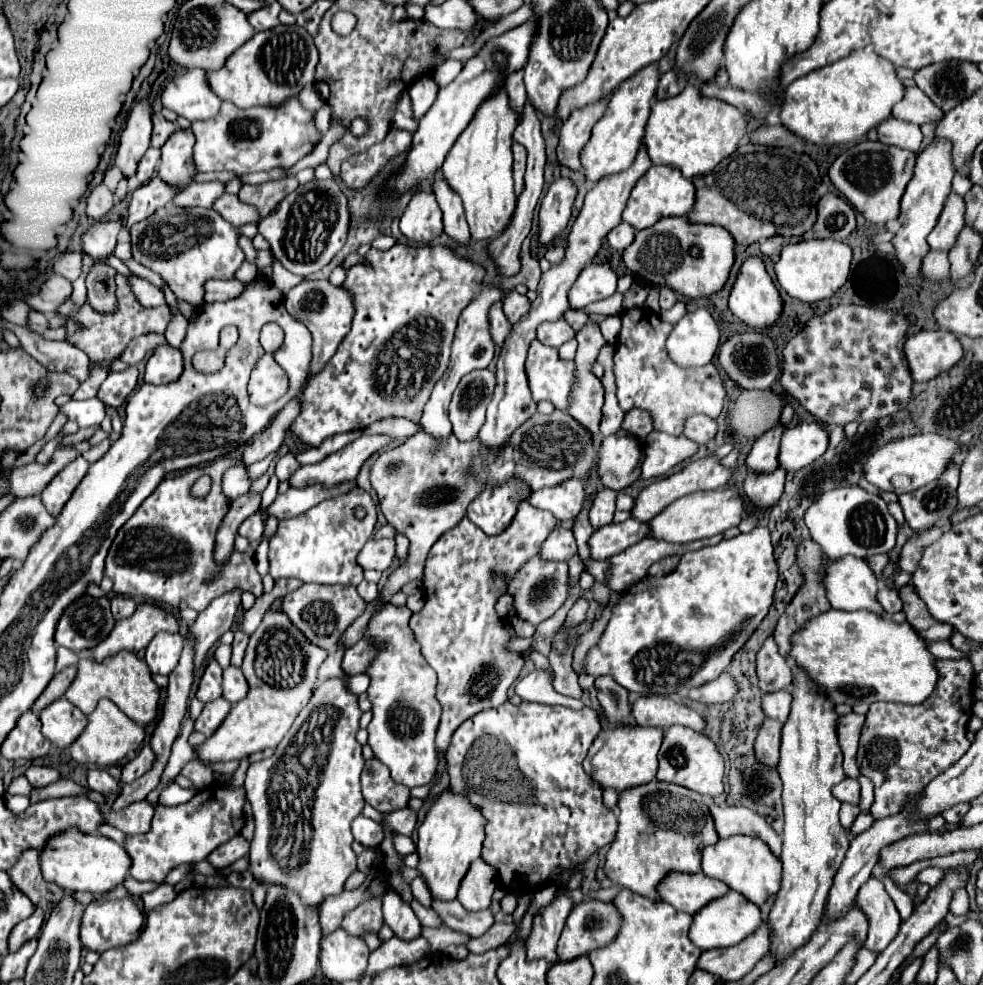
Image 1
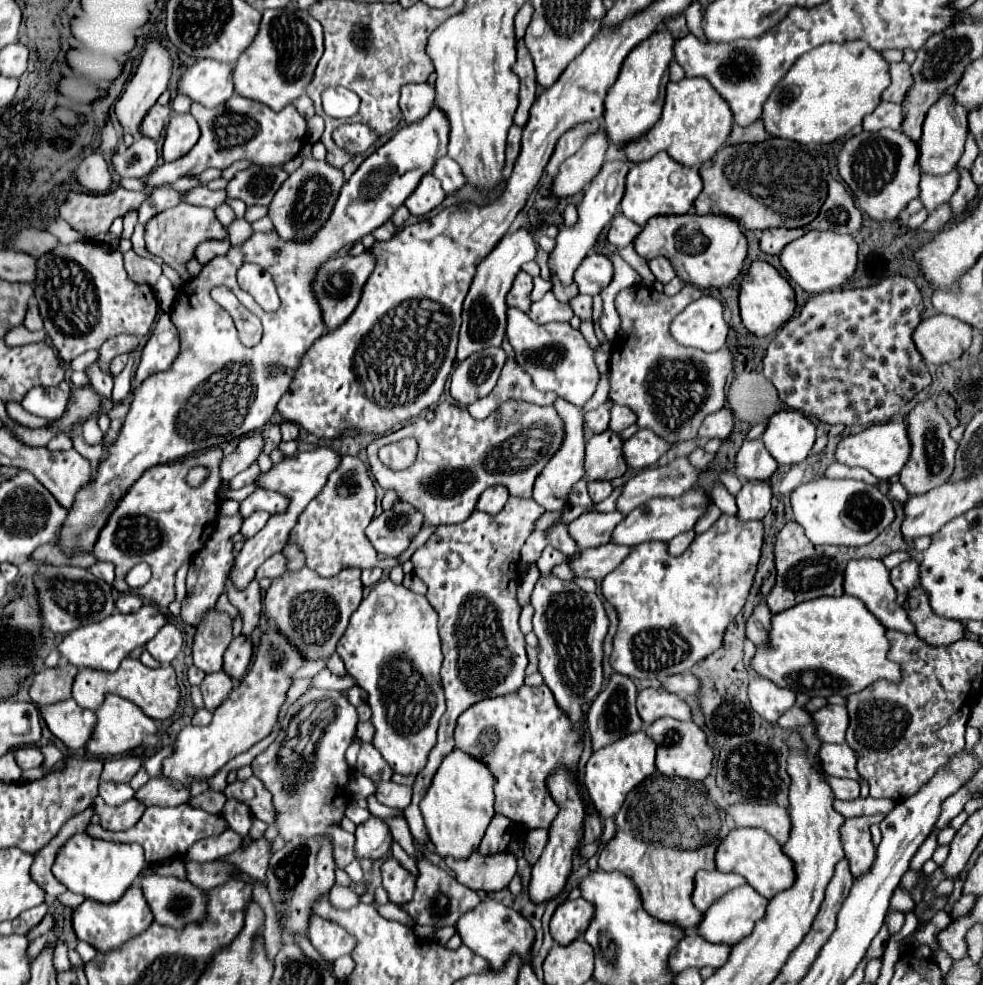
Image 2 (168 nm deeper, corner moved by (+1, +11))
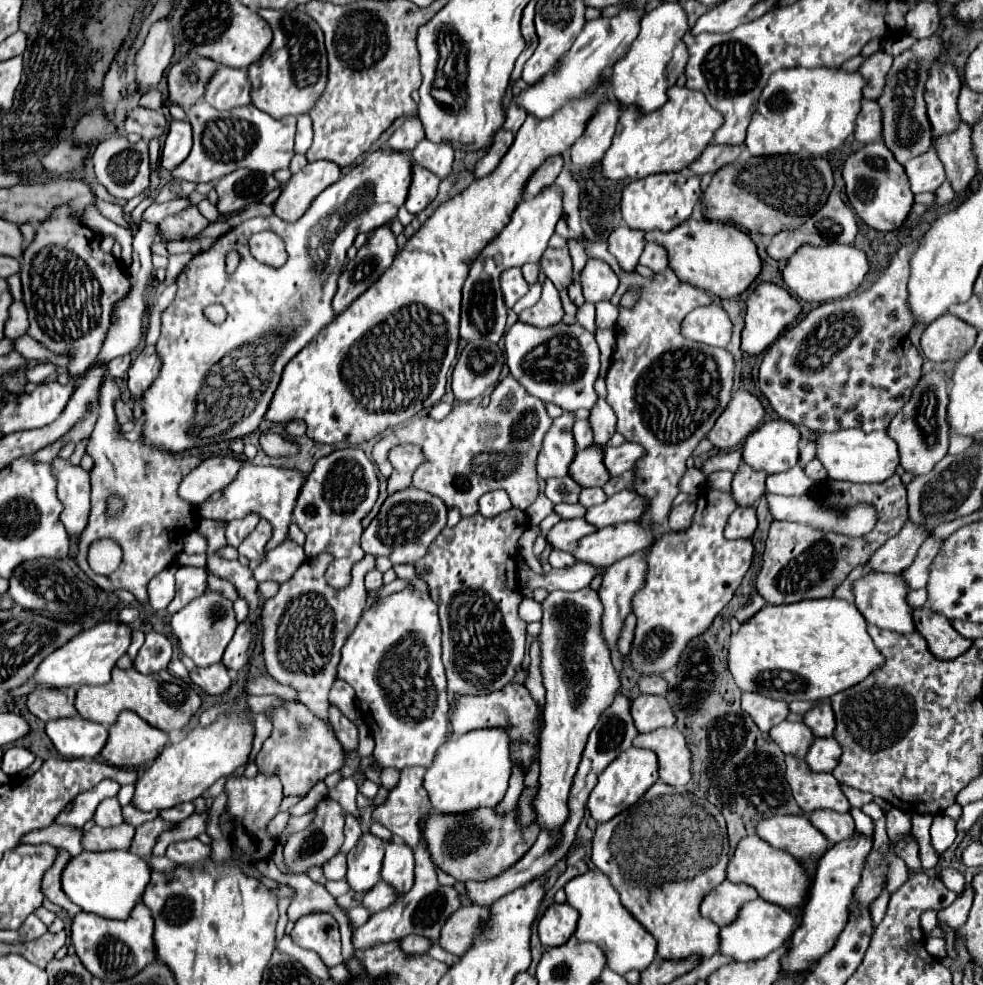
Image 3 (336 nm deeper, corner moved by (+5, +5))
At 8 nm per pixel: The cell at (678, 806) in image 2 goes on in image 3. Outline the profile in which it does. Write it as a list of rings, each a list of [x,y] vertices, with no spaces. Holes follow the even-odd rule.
[[[657,781],[635,805],[607,823],[597,825],[593,837],[595,867],[611,879],[621,895],[623,907],[657,939],[657,955],[661,959],[685,959],[693,953],[701,959],[709,959],[719,947],[719,927],[699,915],[699,903],[711,887],[725,881],[729,839],[721,813],[713,811],[709,805],[701,805],[703,803],[697,801],[693,793],[681,793],[679,789]]]

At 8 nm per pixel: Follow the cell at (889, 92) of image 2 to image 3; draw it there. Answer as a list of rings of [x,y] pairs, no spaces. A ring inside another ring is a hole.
[[[875,53],[859,67],[859,73],[869,81],[869,85],[863,89],[863,95],[867,99],[877,101],[877,97],[881,95],[881,91],[885,87],[885,77],[887,77],[891,65],[893,65],[893,57],[891,55]]]

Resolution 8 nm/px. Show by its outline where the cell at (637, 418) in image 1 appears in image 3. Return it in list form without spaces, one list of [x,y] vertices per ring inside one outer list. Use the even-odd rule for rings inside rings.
[[[603,377],[597,379],[595,391],[597,391],[597,403],[591,409],[589,423],[591,423],[593,433],[595,433],[595,443],[597,445],[605,445],[615,433],[617,415],[613,415],[609,403],[605,401],[605,379]]]

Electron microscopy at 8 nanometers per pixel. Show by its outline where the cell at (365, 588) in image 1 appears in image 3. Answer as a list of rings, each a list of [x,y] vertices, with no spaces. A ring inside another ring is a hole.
[[[373,569],[373,571],[369,571],[369,573],[365,575],[365,587],[367,587],[367,591],[379,589],[381,585],[383,585],[383,575],[381,575],[377,569]]]

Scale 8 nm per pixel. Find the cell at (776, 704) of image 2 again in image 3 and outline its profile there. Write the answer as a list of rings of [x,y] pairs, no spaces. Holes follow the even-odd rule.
[[[745,691],[741,697],[741,707],[745,713],[749,713],[755,721],[755,725],[761,731],[771,731],[775,725],[787,719],[789,715],[789,703],[785,701],[775,701],[765,695],[749,693]]]

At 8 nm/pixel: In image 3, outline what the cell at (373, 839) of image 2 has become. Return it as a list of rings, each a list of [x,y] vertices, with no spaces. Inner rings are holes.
[[[363,833],[347,855],[347,881],[355,891],[369,891],[381,881],[381,861],[385,843],[373,833]]]

